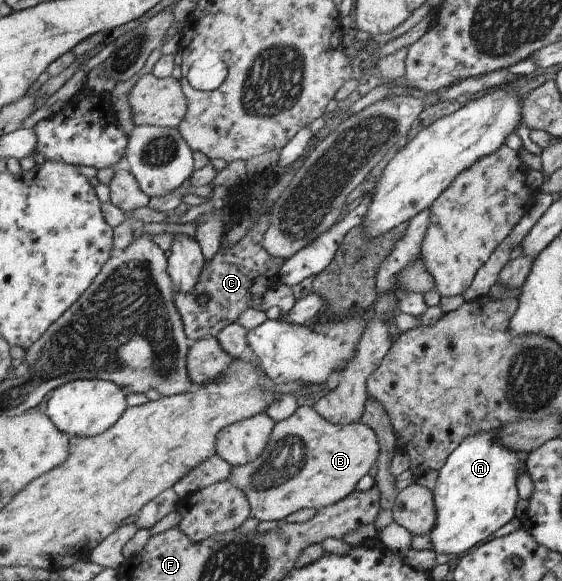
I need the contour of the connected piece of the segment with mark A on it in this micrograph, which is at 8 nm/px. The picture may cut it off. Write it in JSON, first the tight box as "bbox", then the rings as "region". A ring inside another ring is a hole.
{"bbox":[427,428,525,554],"region":[[[480,428],[479,431],[470,433],[467,437],[464,436],[455,450],[447,455],[443,466],[439,468],[432,489],[435,520],[427,536],[430,540],[430,548],[435,554],[463,554],[465,550],[469,551],[474,548],[473,546],[485,542],[497,528],[501,528],[513,518],[515,503],[518,499],[514,482],[519,461],[525,462],[524,458],[524,455],[518,455],[503,447],[498,442],[496,430],[485,431]]]}

